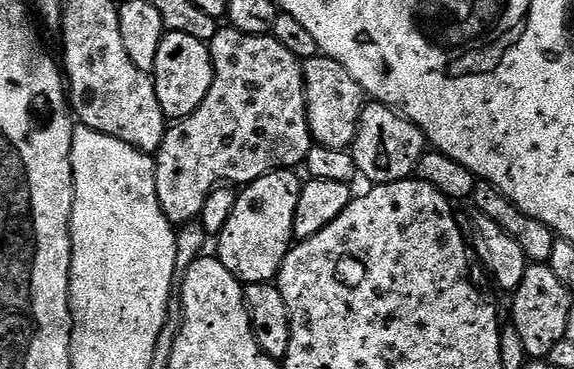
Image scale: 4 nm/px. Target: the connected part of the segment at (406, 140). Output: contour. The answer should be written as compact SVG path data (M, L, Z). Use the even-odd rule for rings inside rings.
M380 103L366 104L351 146L357 172L373 185L407 181L414 176L419 159L427 152L425 133L395 109Z

